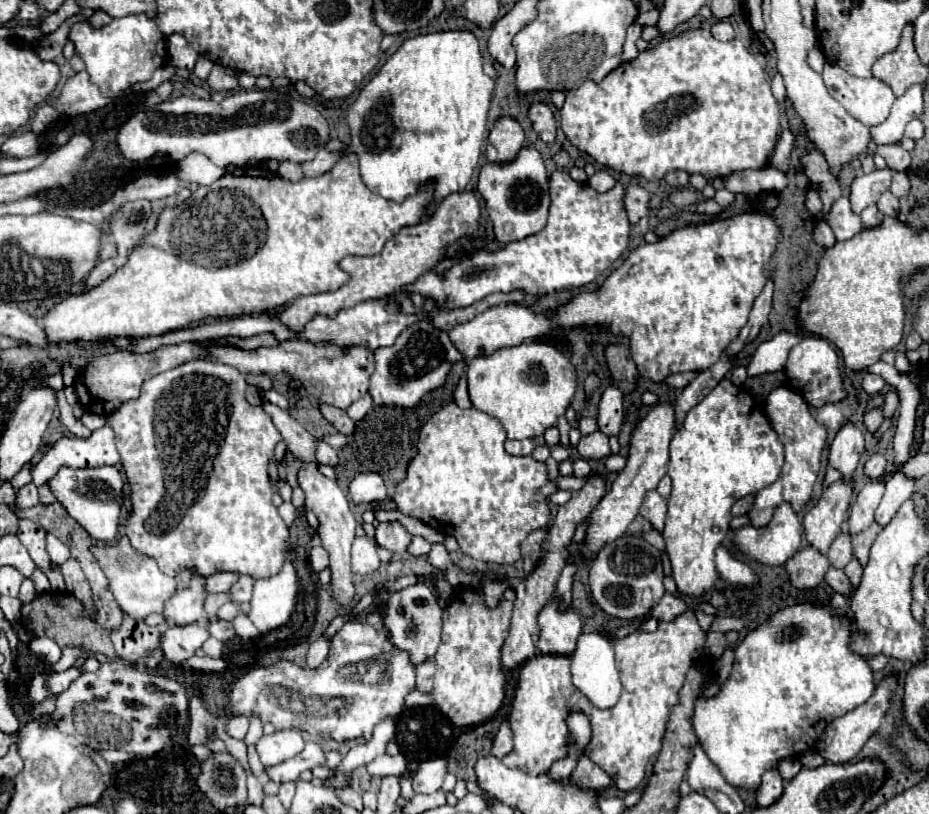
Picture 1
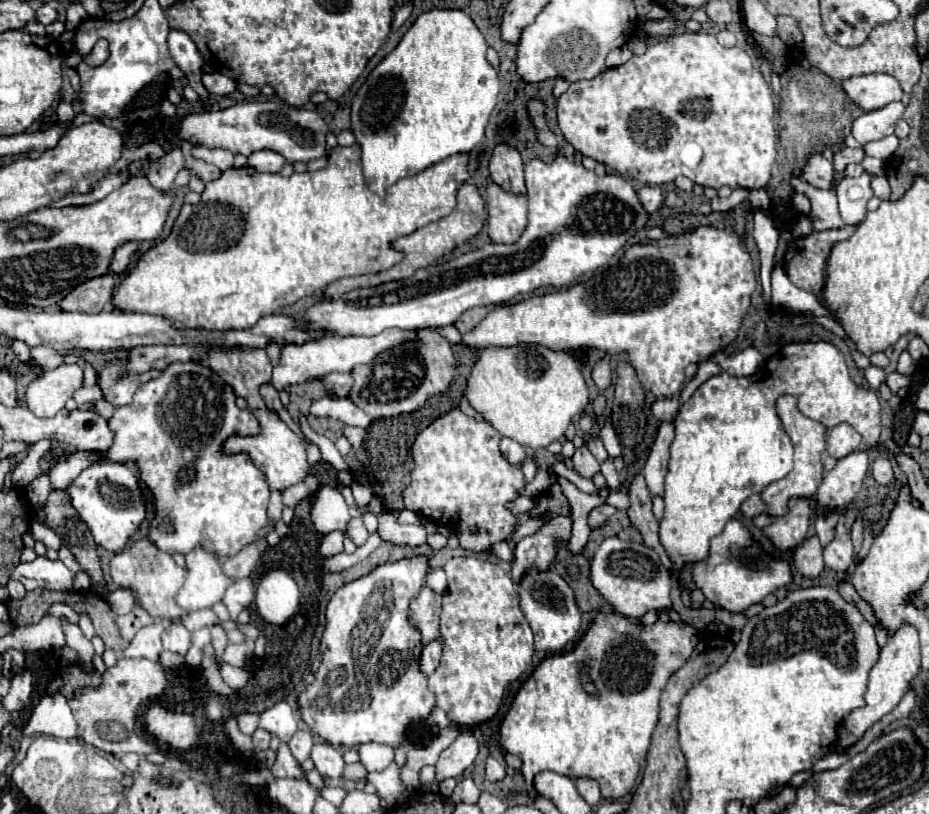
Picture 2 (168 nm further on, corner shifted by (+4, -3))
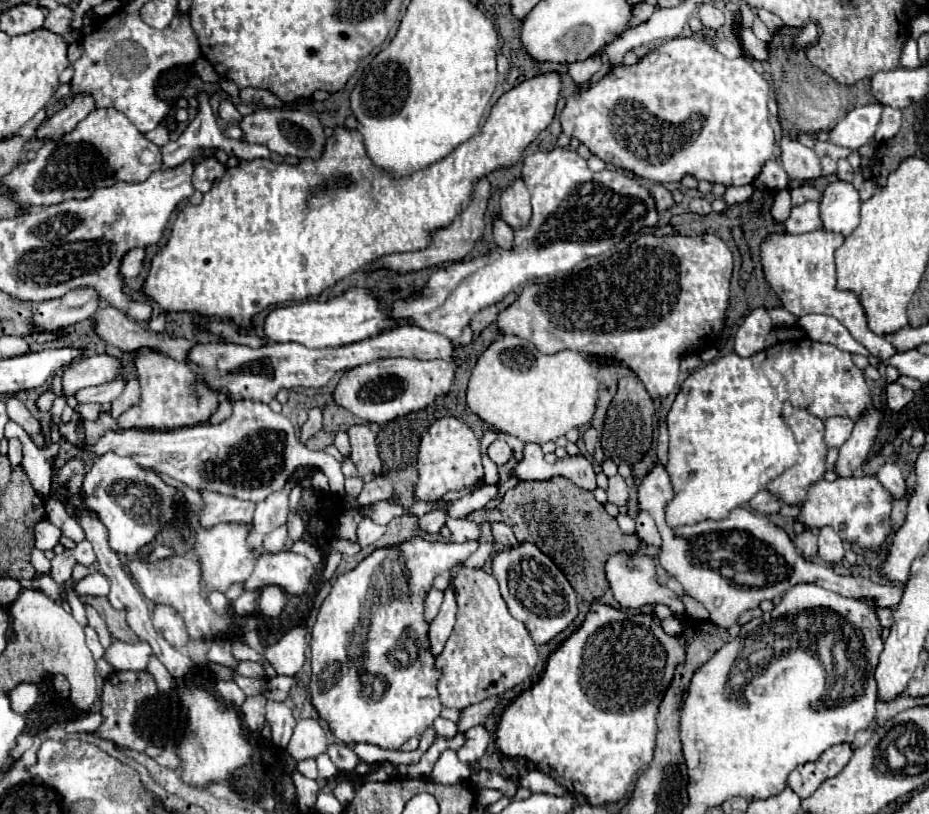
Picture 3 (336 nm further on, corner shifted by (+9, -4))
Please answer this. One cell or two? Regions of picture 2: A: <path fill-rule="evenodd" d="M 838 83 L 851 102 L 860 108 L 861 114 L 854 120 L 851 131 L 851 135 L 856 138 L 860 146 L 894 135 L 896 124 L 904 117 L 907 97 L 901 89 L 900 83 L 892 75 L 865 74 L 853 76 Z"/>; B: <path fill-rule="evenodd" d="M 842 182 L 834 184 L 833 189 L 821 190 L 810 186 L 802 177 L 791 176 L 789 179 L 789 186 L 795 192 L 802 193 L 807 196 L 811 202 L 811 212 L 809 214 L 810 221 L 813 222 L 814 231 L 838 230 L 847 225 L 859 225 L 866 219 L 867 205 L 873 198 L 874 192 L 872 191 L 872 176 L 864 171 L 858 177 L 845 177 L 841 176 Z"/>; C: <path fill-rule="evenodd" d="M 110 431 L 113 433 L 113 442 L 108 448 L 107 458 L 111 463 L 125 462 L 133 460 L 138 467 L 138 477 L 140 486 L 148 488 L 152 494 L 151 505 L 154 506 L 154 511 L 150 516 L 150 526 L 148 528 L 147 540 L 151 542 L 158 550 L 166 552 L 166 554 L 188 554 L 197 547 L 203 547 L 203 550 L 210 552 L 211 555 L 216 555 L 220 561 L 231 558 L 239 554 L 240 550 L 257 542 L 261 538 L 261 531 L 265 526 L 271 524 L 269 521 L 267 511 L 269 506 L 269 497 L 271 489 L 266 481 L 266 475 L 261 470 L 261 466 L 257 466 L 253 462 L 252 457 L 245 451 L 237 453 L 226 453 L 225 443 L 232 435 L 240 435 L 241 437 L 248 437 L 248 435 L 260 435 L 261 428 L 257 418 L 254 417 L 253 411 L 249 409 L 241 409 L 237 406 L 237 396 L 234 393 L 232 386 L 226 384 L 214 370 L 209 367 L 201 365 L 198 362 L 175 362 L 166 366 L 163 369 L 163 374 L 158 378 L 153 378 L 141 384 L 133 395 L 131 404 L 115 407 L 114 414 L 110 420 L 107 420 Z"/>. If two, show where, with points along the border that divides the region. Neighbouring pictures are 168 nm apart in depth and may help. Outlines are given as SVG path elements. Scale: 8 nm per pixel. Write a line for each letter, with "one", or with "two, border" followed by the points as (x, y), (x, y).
A: two, border (905, 100), (894, 100), (878, 109), (861, 113)
B: two, border (834, 188), (839, 214), (846, 225)
C: one

